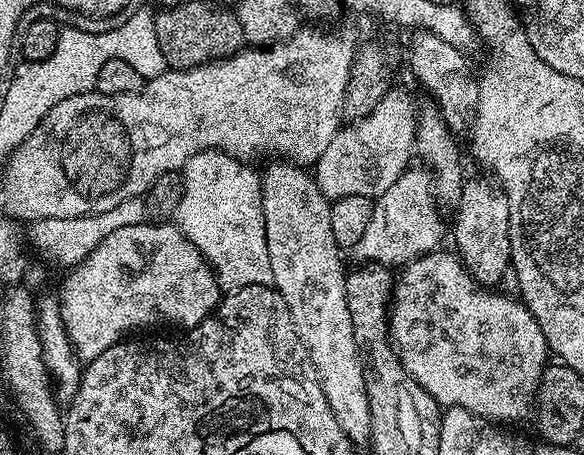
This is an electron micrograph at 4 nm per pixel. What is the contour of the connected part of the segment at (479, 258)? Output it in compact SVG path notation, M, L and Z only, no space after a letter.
M468 178L455 210L455 247L463 267L482 287L494 288L503 278L508 278L511 267L511 211L513 204L507 199L502 187L490 178Z

